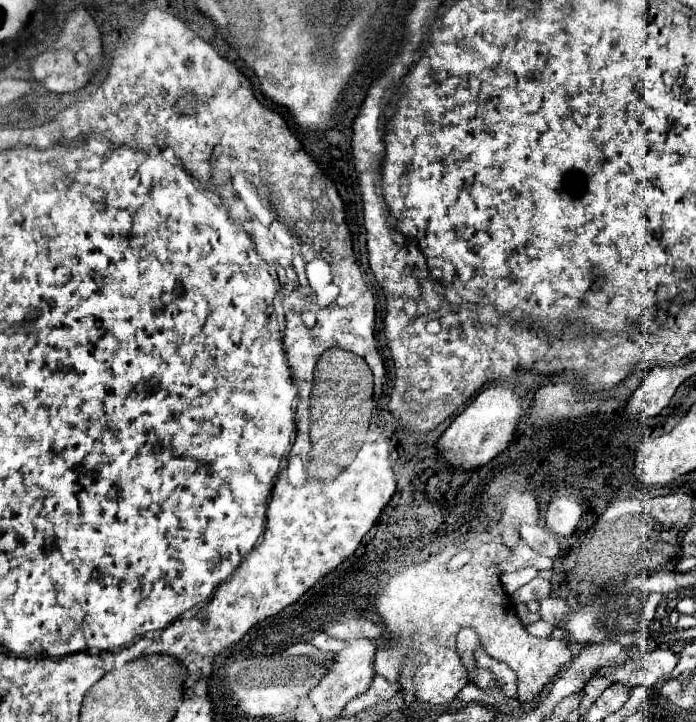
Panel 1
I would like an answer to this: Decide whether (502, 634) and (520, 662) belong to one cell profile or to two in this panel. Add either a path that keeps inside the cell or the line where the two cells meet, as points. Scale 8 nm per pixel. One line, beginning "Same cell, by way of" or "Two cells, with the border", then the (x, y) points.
Same cell, by way of (514, 648)

